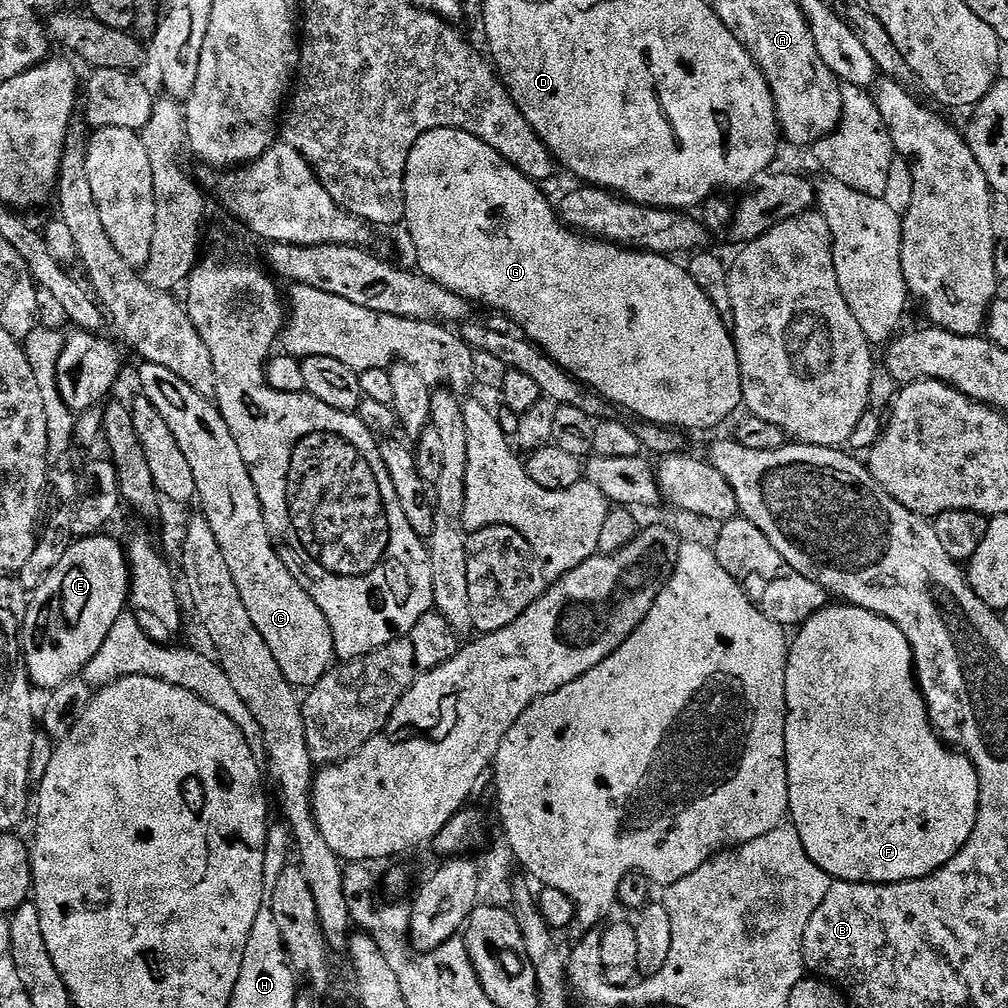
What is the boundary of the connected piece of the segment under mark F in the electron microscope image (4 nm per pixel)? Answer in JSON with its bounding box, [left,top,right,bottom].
[784,606,979,886]

